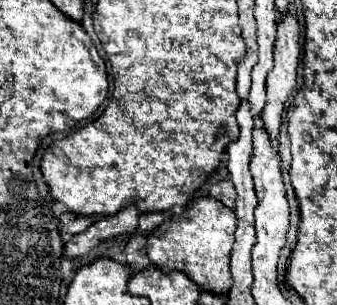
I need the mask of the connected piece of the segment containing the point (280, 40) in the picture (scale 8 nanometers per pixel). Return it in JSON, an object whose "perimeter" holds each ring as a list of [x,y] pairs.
{"perimeter":[[[285,16],[283,20],[279,20],[277,26],[277,40],[275,40],[275,66],[273,70],[267,74],[267,104],[261,112],[263,118],[263,126],[269,134],[271,140],[279,138],[279,126],[281,126],[281,116],[283,116],[283,108],[285,102],[289,100],[291,92],[295,90],[297,84],[297,66],[299,66],[299,58],[301,58],[301,50],[299,50],[299,24],[293,16]]]}

